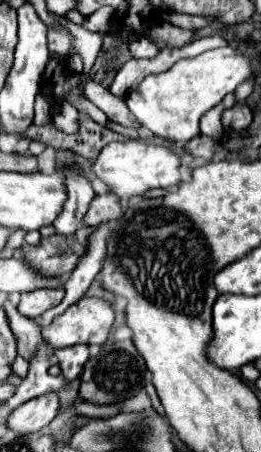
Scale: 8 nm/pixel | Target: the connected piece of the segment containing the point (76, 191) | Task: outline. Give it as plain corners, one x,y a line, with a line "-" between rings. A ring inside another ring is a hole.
64,169
64,175
68,177
68,199
64,203
64,211
52,225
58,235
72,235
82,227
82,219
94,199
94,189
90,181
80,173
70,173
70,169

